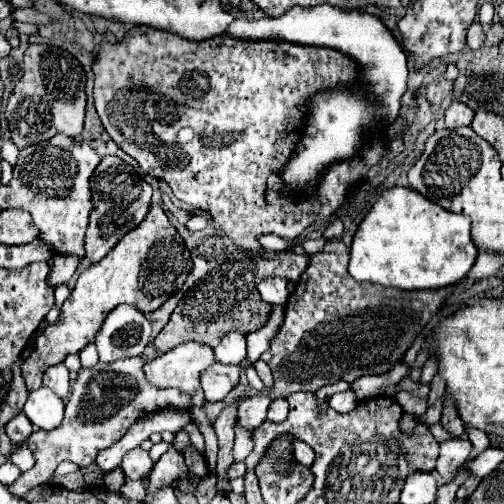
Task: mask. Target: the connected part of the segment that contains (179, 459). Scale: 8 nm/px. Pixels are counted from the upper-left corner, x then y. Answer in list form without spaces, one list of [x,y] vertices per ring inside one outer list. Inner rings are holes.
[[[174,449],[166,451],[154,463],[154,471],[150,473],[148,493],[156,493],[162,485],[172,485],[172,481],[176,481],[178,477],[182,477],[184,473],[188,473],[188,467],[184,463],[184,455],[176,453]]]

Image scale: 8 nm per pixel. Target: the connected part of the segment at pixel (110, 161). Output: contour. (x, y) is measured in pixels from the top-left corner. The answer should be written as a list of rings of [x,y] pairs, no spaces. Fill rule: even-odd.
[[[104,157],[92,175],[92,213],[86,231],[86,259],[98,263],[128,231],[140,225],[150,209],[152,187],[120,157]]]

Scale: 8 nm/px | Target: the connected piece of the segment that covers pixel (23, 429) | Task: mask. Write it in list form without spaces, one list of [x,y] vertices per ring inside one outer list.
[[[18,413],[14,419],[10,419],[6,423],[6,435],[10,437],[12,443],[24,443],[30,437],[32,429],[34,427],[32,427],[30,419],[24,413]]]

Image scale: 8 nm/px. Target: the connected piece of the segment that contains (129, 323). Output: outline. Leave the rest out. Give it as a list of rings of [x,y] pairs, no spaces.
[[[120,305],[104,319],[102,329],[96,333],[96,349],[100,355],[100,363],[112,363],[118,359],[142,355],[150,341],[150,323],[134,305]]]

